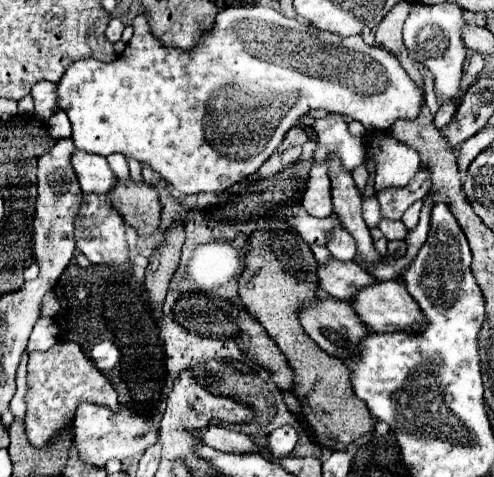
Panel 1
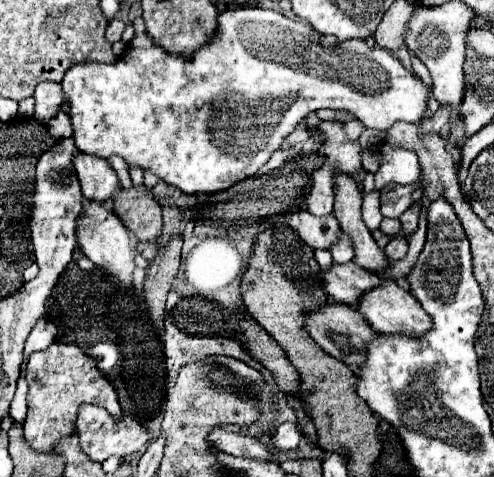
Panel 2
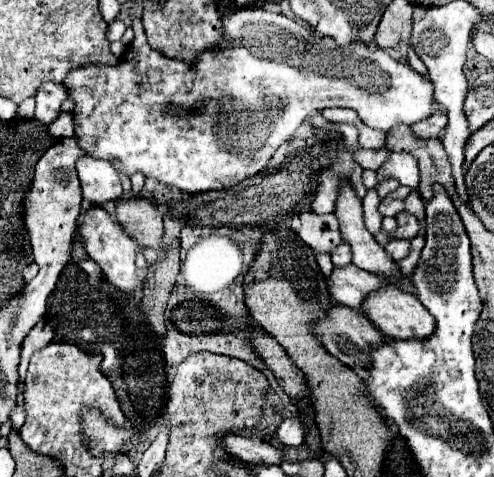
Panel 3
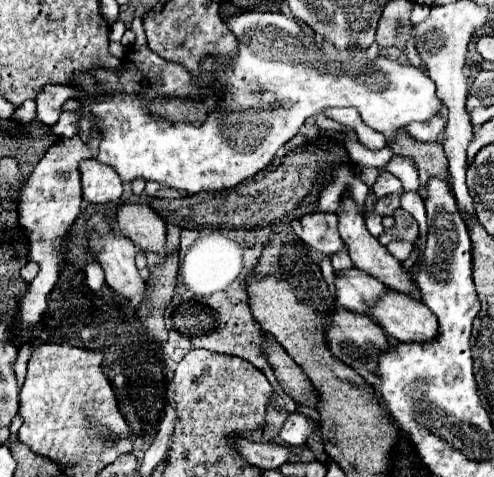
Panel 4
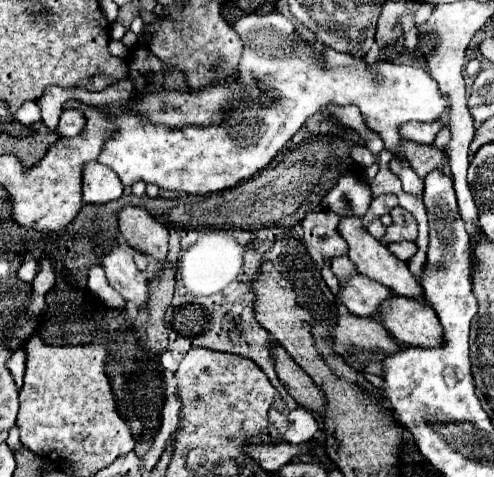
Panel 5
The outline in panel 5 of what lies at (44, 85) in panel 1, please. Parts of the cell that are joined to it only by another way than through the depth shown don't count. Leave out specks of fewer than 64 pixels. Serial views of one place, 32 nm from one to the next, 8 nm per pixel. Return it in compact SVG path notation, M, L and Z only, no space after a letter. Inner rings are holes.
M48 88L44 92L44 96L38 100L38 106L42 110L42 122L56 132L58 128L58 118L62 114L62 106L66 100L80 100L80 96L84 94L82 88L76 88L76 92L70 90L60 90L60 88Z

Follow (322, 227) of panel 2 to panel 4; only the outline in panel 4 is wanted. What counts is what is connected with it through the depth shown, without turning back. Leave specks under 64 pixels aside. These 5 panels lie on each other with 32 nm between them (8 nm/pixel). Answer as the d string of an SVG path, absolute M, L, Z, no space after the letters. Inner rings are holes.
M316 212L316 214L306 214L302 220L302 240L318 250L324 256L334 256L336 252L340 252L340 248L344 248L344 240L342 240L338 231L338 219L336 213Z

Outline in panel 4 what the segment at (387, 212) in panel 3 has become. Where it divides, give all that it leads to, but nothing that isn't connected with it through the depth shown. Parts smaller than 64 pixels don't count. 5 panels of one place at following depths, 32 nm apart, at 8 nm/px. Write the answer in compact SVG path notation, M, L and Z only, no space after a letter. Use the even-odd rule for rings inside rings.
M388 194L388 196L382 196L382 198L376 200L374 212L376 212L378 216L386 216L386 214L392 214L398 206L400 206L398 194L396 194L396 196L394 196L394 194Z

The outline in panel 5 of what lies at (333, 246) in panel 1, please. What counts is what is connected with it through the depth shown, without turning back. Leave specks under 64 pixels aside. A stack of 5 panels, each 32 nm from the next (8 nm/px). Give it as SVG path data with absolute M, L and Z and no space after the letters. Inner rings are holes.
M338 256L338 258L332 258L332 272L336 274L338 282L344 286L346 280L352 280L352 276L358 276L356 272L356 266L350 262L348 256Z

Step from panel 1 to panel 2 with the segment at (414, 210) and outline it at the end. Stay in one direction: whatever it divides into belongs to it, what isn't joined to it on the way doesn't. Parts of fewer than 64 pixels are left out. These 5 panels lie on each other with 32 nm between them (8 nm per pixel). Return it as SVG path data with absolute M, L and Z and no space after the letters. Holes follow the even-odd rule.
M406 210L398 220L402 224L402 236L404 238L408 238L408 236L412 236L412 232L416 232L416 228L418 228L418 214L414 210Z

